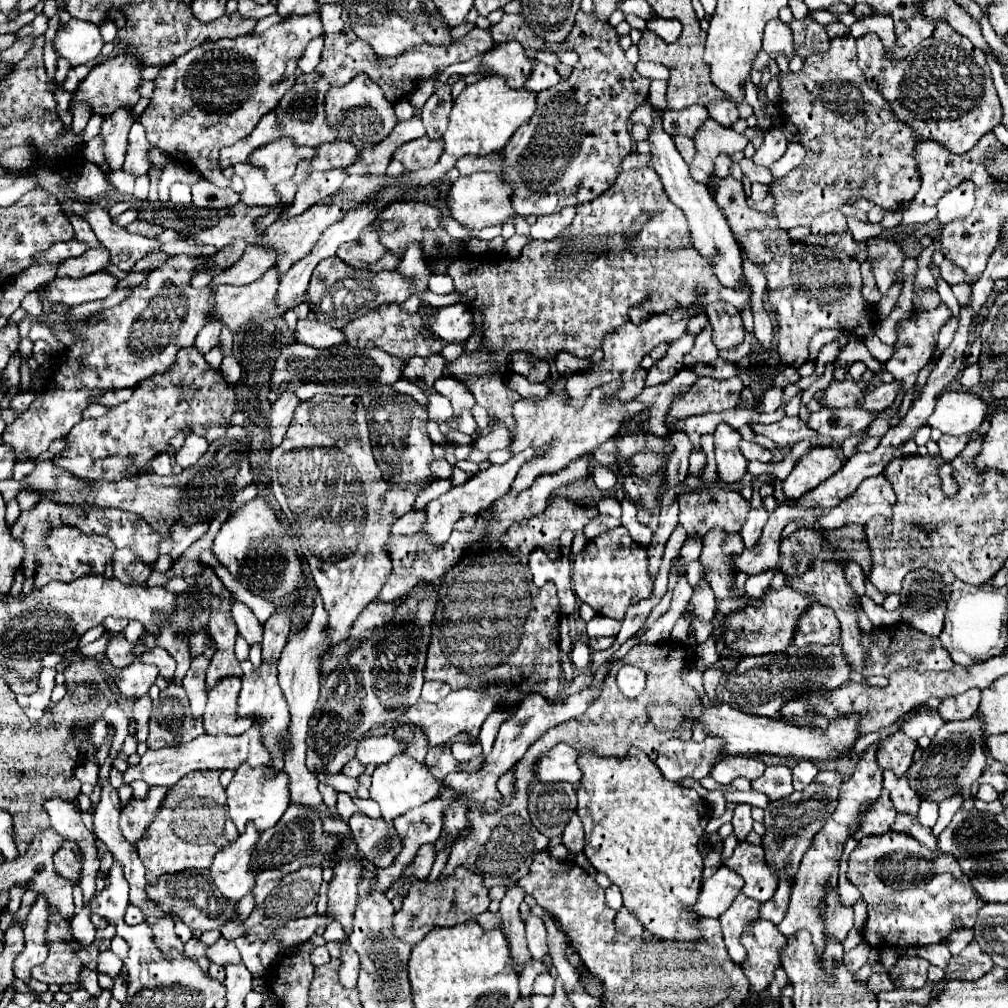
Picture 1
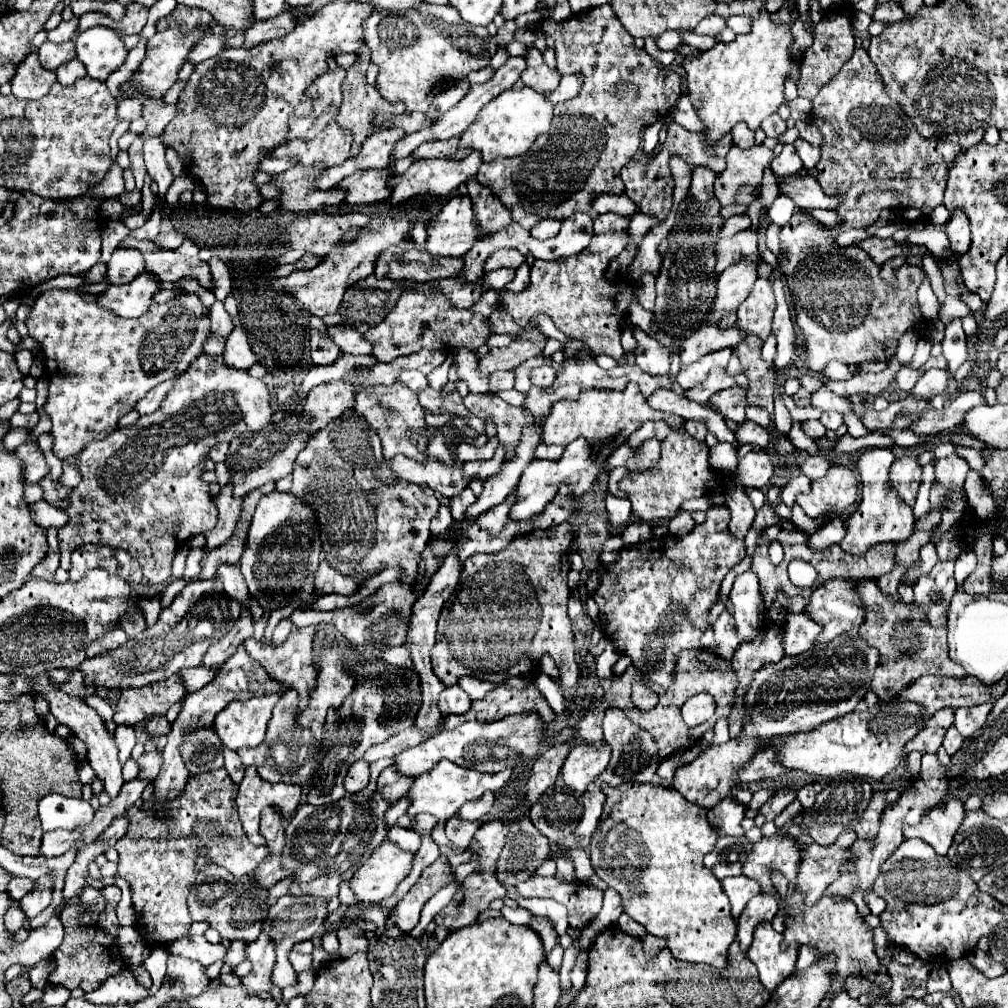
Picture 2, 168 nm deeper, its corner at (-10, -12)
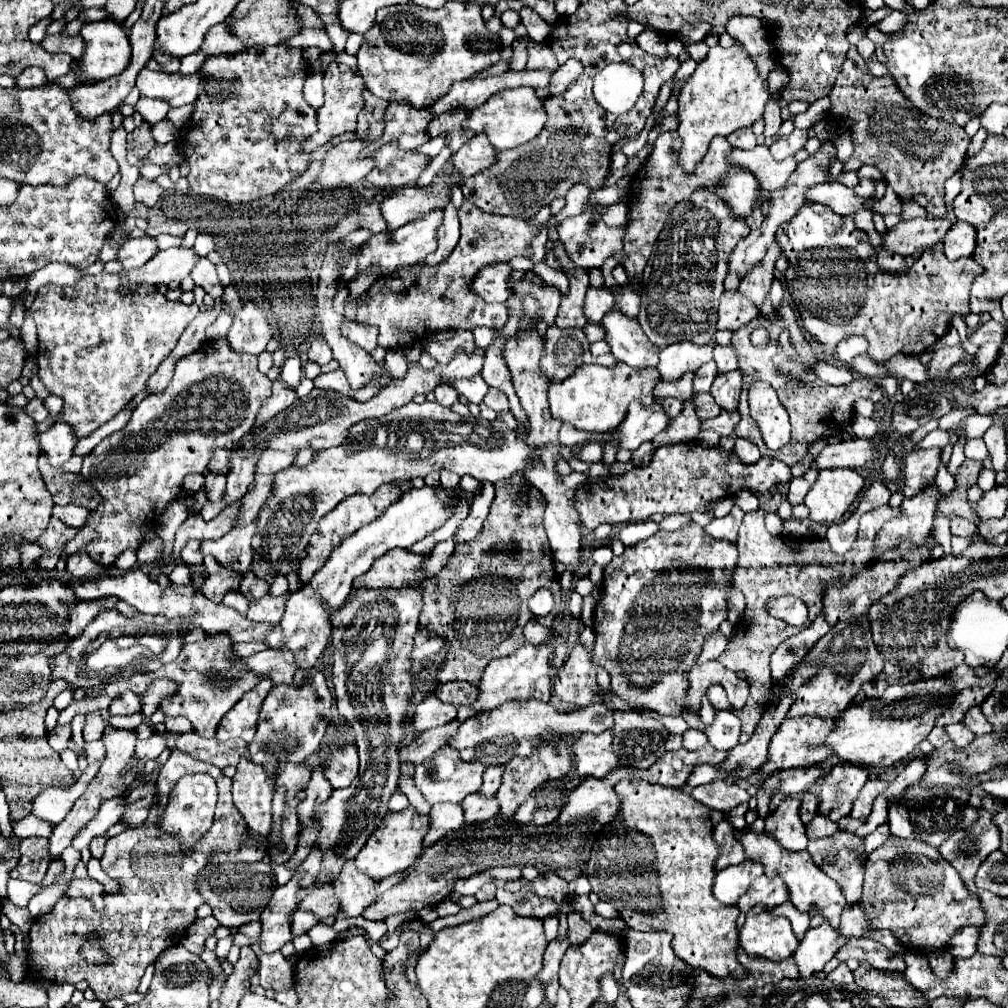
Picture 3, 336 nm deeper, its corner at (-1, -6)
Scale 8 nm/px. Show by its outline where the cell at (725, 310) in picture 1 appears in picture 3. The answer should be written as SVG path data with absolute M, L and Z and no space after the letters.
M777 243L771 245L767 255L763 257L763 261L759 261L755 265L755 269L751 269L739 285L741 295L745 295L753 303L757 303L757 309L763 305L763 301L769 293L769 287L771 287L771 281L773 281L773 271L775 271L775 261L777 261L779 255L781 255L779 245Z

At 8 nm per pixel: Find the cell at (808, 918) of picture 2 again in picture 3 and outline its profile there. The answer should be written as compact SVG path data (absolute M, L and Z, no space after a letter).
M745 831L743 833L743 839L741 839L743 847L745 847L745 853L749 859L757 859L763 863L765 867L765 875L767 877L775 877L779 875L785 885L787 885L787 891L789 891L789 901L795 905L795 909L803 911L803 913L809 913L811 907L817 911L817 915L825 917L829 921L831 927L839 929L839 917L841 913L849 907L847 901L843 901L843 893L841 889L837 887L837 883L833 883L833 879L829 879L809 857L807 851L797 851L797 853L791 853L791 851L785 851L781 845L775 843L775 839L767 833L761 833L761 835L753 835L751 831Z

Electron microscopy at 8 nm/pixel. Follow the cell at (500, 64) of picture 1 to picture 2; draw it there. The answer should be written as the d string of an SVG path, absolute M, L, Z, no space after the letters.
M534 47L528 49L526 53L526 71L522 73L522 81L526 87L532 87L538 93L544 91L554 91L554 87L560 83L560 73L556 69L550 69L544 59L542 53Z

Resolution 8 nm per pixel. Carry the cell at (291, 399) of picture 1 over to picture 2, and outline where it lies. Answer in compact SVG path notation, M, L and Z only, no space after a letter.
M330 381L314 387L304 405L304 427L318 431L332 419L344 417L346 411L354 411L354 387L350 381Z

